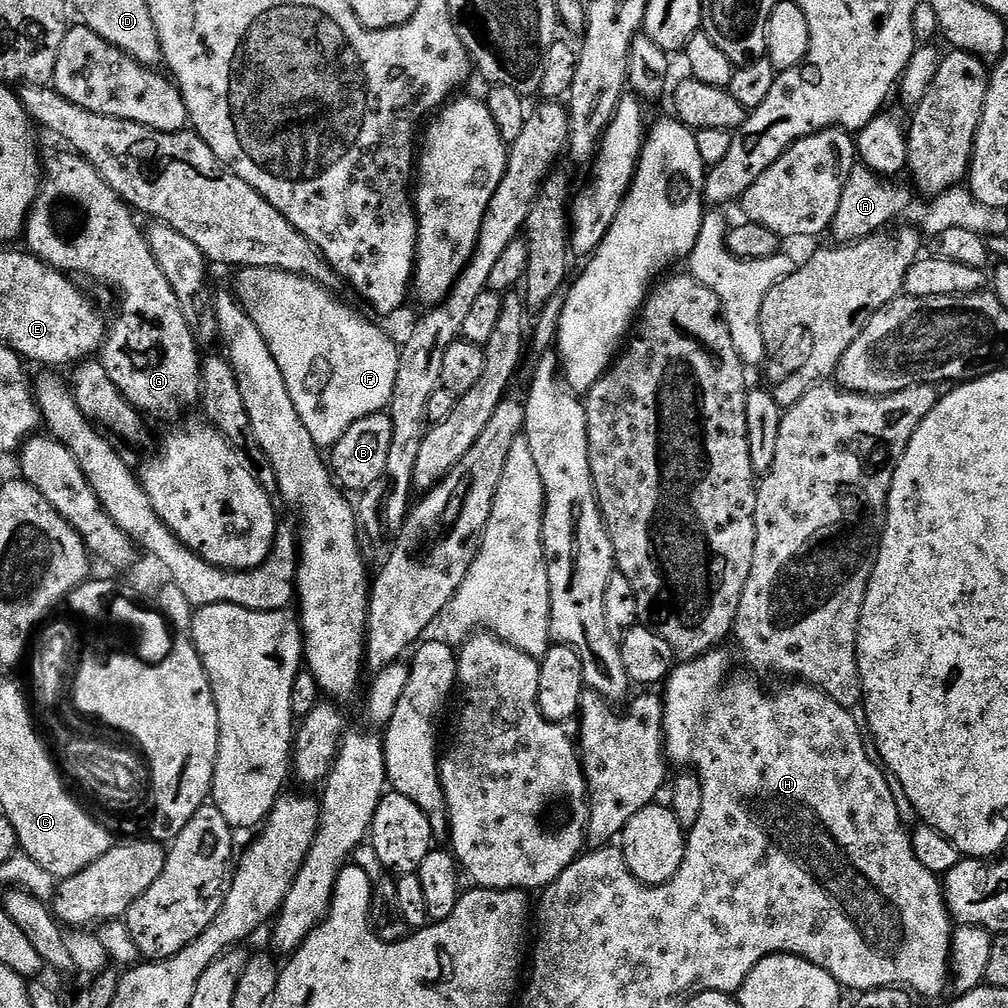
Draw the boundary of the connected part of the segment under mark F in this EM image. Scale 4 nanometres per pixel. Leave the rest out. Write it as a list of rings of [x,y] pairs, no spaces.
[[[241,267],[235,274],[234,295],[246,314],[250,314],[254,326],[262,330],[262,338],[266,338],[266,346],[270,346],[270,354],[274,354],[282,378],[286,378],[286,390],[294,398],[294,410],[298,410],[298,418],[310,430],[310,438],[314,438],[317,448],[331,450],[358,418],[387,409],[398,378],[400,348],[378,325],[351,312],[342,301],[332,297],[335,295],[329,289],[306,276],[278,268],[251,267]]]

